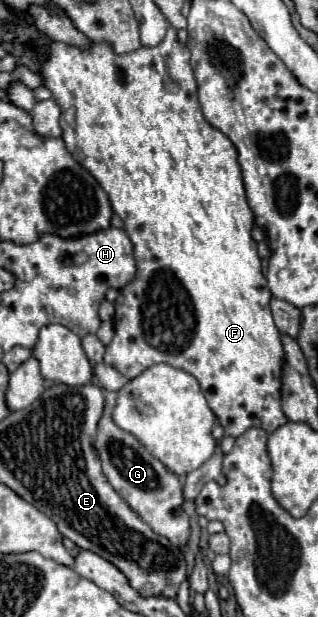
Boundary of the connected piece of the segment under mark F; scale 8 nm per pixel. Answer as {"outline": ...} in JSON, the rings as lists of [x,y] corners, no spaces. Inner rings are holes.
{"outline":[[[169,28],[165,40],[157,44],[155,48],[141,46],[135,52],[115,54],[111,44],[107,42],[101,42],[101,44],[93,42],[91,48],[87,50],[79,50],[77,46],[69,46],[63,42],[49,42],[41,58],[43,58],[43,64],[41,64],[43,84],[51,90],[53,100],[61,108],[61,130],[63,130],[65,146],[71,152],[71,156],[75,156],[75,160],[83,164],[83,168],[87,168],[95,176],[95,180],[101,184],[101,188],[107,192],[113,212],[125,222],[125,230],[135,248],[137,276],[133,282],[129,282],[127,286],[119,290],[119,298],[115,300],[115,336],[105,350],[105,358],[103,358],[105,364],[111,364],[115,370],[123,372],[123,376],[131,380],[139,376],[143,370],[147,370],[149,366],[165,362],[197,378],[201,392],[207,398],[209,408],[213,410],[213,414],[219,418],[221,426],[225,428],[225,434],[237,438],[247,428],[253,428],[253,426],[263,426],[269,434],[275,432],[279,426],[287,422],[281,410],[281,368],[283,368],[281,334],[275,328],[275,322],[269,310],[271,292],[267,288],[265,276],[261,274],[261,258],[257,254],[257,244],[251,238],[253,214],[251,214],[251,208],[247,206],[241,168],[237,164],[237,150],[223,132],[207,124],[207,120],[203,118],[201,104],[197,100],[197,80],[189,64],[189,58],[191,58],[189,48],[177,40],[177,30]]]}

